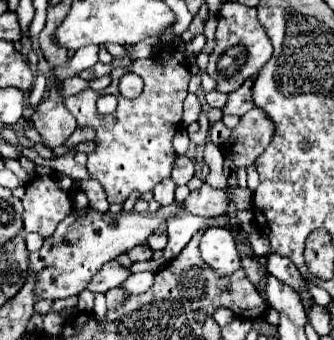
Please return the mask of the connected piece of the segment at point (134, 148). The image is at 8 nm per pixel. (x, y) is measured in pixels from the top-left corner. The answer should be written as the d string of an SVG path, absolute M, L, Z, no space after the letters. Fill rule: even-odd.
M163 47L159 57L137 59L129 71L135 71L143 77L143 93L137 99L121 97L117 83L125 75L125 69L113 69L111 85L105 87L105 93L117 95L119 105L111 115L99 115L95 107L99 91L91 87L65 99L65 107L77 119L77 127L91 127L95 131L95 149L89 153L87 171L91 179L103 185L109 203L125 203L133 191L153 191L157 183L171 177L171 169L177 159L171 141L183 123L181 111L191 79L187 57L175 47Z

